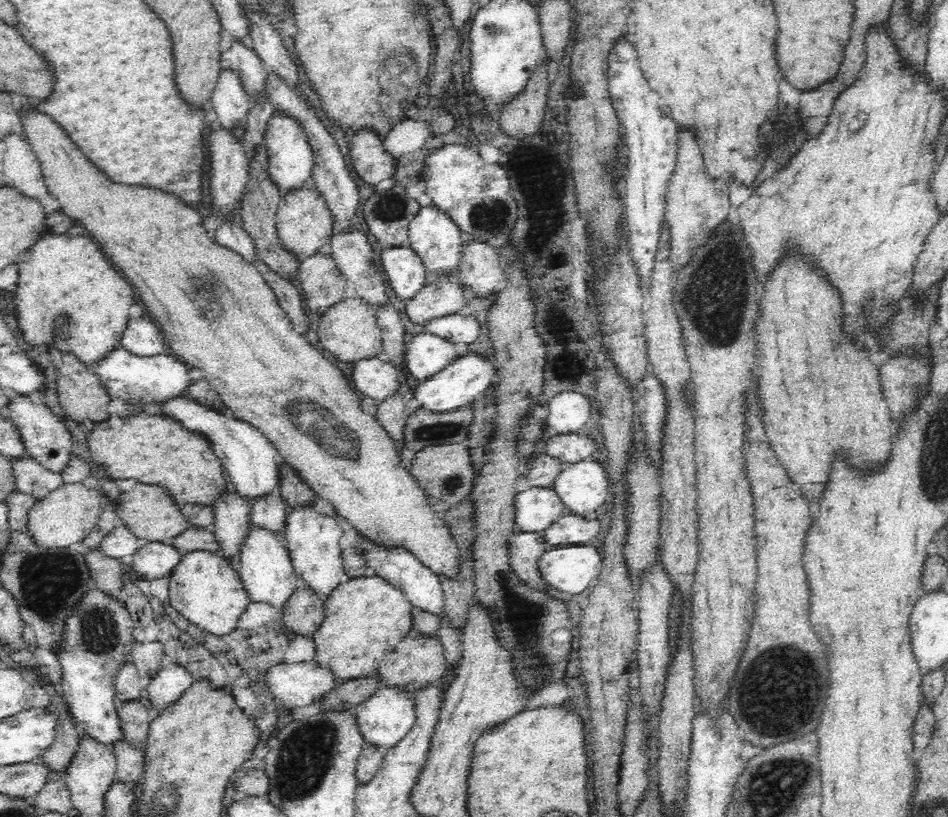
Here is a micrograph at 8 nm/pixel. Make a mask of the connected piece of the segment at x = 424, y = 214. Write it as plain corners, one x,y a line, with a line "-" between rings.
438,204
424,205
416,212
409,224
410,247
422,259
426,269
425,282
451,276
456,272
462,256
462,244
465,239
464,232
451,219
451,216
444,212

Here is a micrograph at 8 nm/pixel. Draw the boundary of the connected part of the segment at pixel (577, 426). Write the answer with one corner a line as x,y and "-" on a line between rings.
560,392
550,400
545,431
550,436
579,432
588,422
592,404
578,392

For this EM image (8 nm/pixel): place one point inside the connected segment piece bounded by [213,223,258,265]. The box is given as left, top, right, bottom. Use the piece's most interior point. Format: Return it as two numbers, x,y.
232,235

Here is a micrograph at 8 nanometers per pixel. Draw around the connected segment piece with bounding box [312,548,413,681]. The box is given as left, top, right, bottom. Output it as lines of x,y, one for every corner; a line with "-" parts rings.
355,548
342,551
343,572
350,580
340,583
325,600
324,622
314,630
314,660
334,672
340,680
376,675
379,666
396,645
413,629
412,605
406,595
378,575
366,577
366,559

